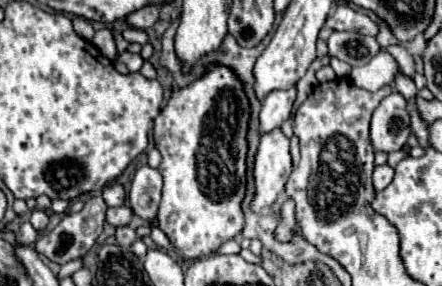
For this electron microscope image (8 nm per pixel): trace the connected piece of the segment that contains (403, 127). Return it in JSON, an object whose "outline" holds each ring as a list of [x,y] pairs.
{"outline":[[[392,91],[388,97],[380,101],[372,115],[370,125],[370,139],[376,151],[396,151],[400,149],[412,133],[410,127],[410,113],[406,109],[406,99]]]}

